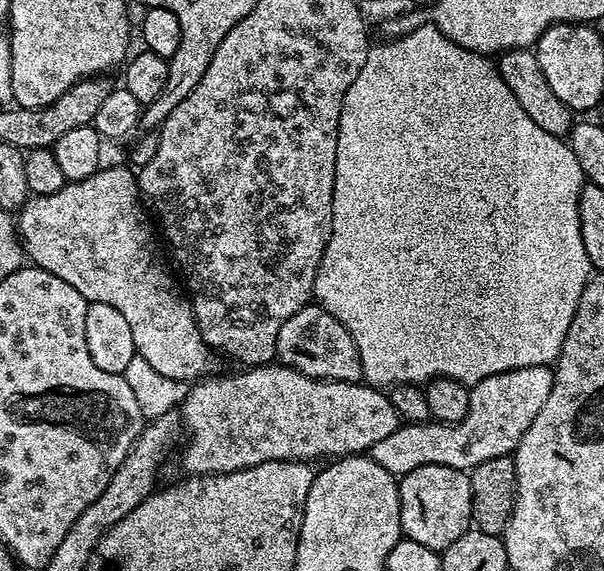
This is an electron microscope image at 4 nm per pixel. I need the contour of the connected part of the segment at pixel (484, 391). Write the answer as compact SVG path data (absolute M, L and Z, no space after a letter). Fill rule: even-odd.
M531 365L514 371L502 371L498 375L490 375L478 384L471 386L470 407L458 425L443 423L404 423L394 431L394 435L386 435L379 443L374 443L370 456L378 467L386 467L394 475L403 475L423 465L445 465L470 471L478 463L486 459L509 456L522 439L526 427L534 423L534 415L542 411L542 403L546 403L546 395L550 395L553 370L546 365Z

